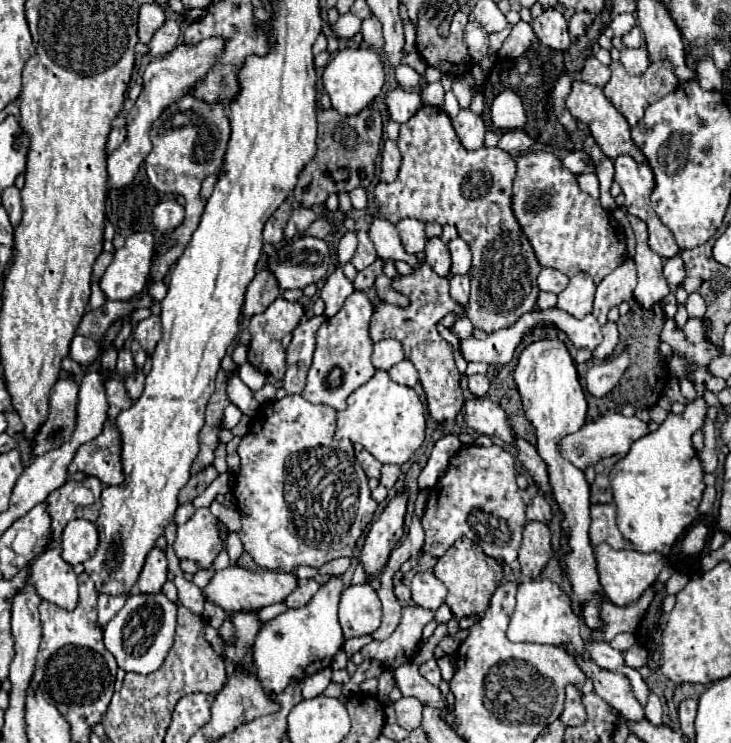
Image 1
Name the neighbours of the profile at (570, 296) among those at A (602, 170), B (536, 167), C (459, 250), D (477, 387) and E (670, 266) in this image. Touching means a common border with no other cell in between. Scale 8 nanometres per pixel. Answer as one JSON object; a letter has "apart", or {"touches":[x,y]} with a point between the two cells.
{"A":"apart","B":{"touches":[587,273]},"C":"apart","D":"apart","E":"apart"}

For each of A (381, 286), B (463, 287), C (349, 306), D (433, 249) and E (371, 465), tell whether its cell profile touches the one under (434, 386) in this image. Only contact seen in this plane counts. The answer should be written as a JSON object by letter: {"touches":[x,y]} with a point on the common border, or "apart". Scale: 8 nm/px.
{"A":{"touches":[398,292]},"B":{"touches":[451,296]},"C":{"touches":[369,324]},"D":{"touches":[433,269]},"E":"apart"}

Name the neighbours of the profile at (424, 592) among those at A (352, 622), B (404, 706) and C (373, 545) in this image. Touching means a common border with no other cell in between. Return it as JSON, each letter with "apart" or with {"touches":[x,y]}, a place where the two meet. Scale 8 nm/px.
{"A":"apart","B":"apart","C":"apart"}

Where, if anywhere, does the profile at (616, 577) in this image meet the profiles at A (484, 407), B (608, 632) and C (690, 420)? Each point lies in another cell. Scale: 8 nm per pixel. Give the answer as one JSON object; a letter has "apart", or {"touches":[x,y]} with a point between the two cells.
{"A":"apart","B":{"touches":[618,605]},"C":{"touches":[650,553]}}

